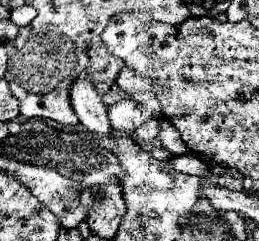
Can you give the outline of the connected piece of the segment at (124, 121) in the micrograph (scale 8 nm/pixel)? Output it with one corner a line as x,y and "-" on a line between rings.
124,99
108,107
108,119
110,119
112,131
132,135
134,129
138,129
148,117
144,115
140,103
132,99

